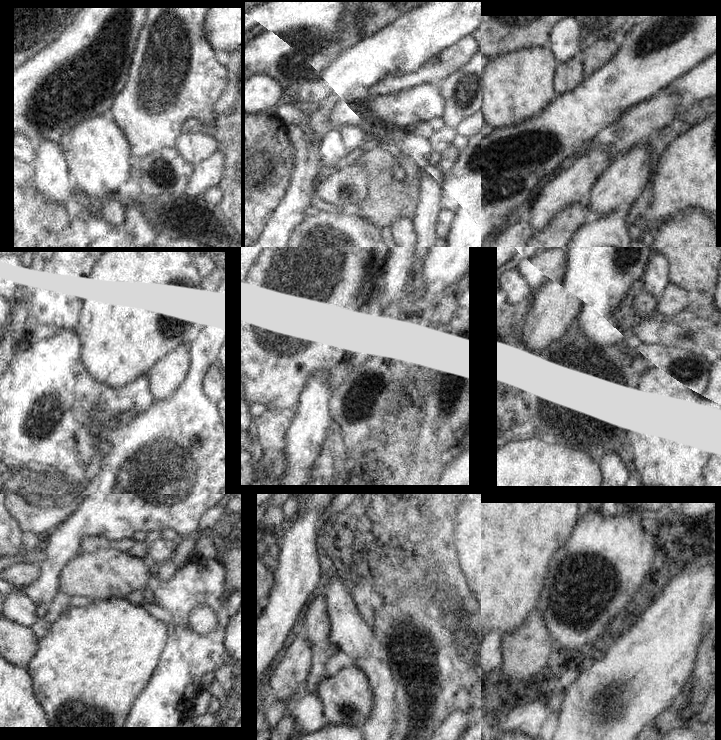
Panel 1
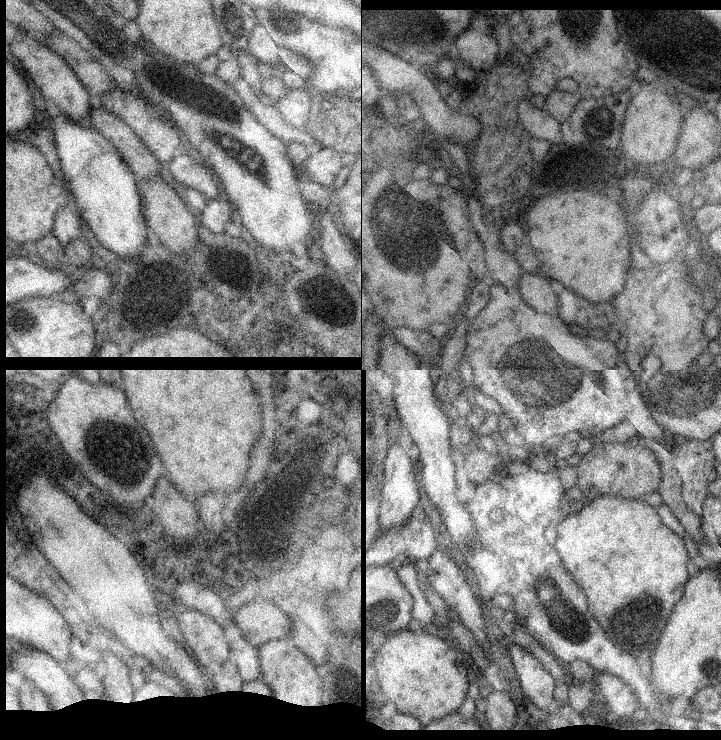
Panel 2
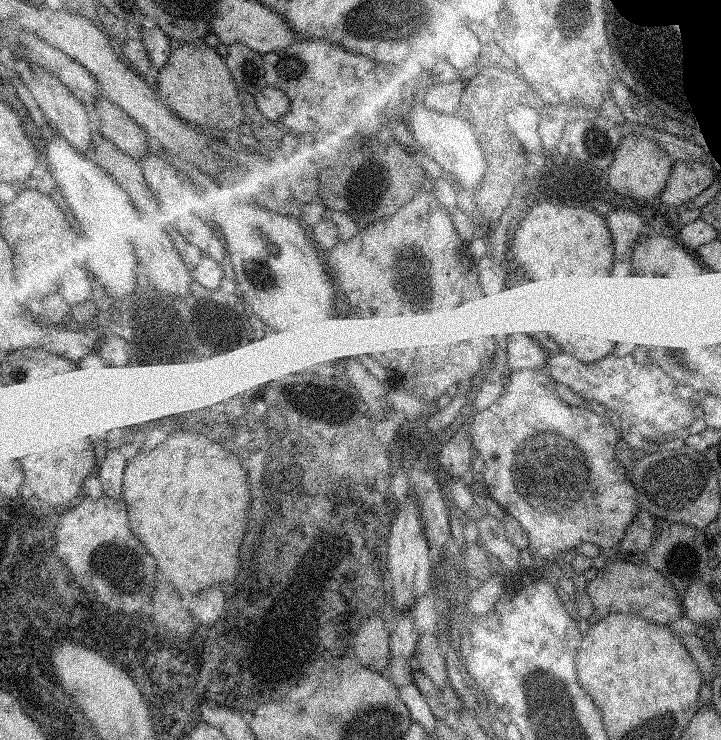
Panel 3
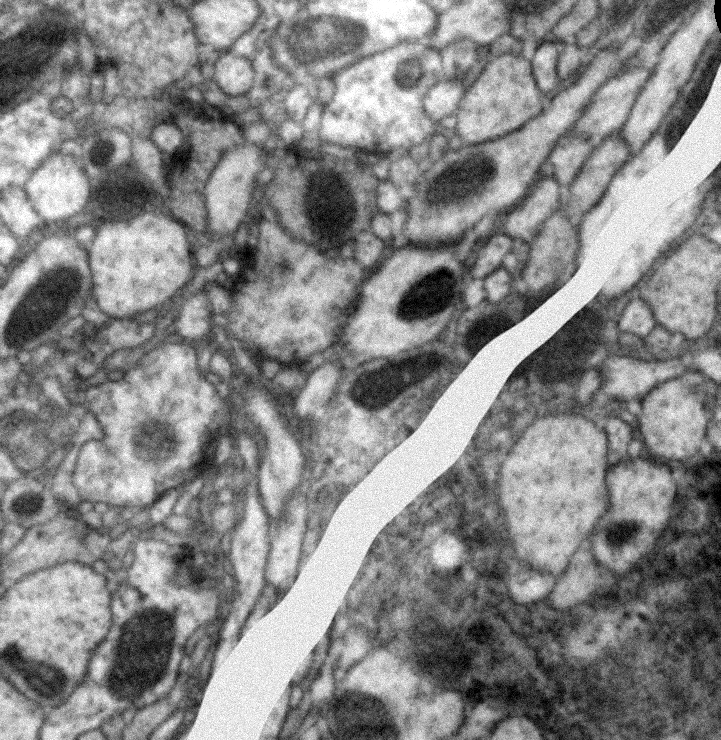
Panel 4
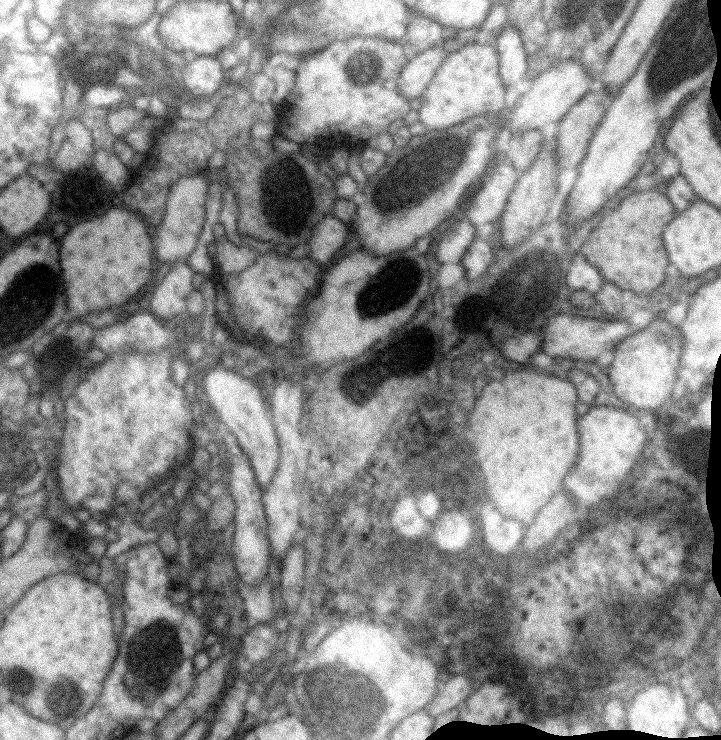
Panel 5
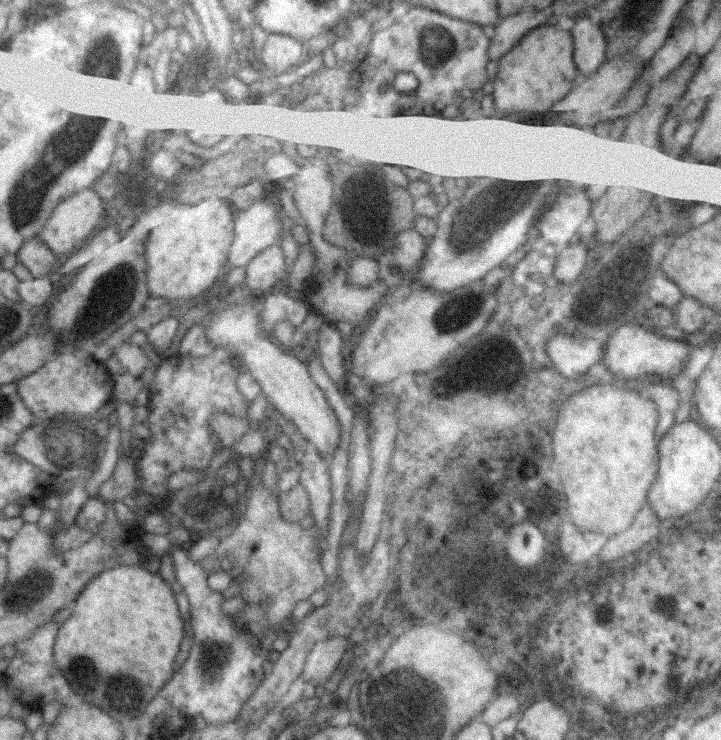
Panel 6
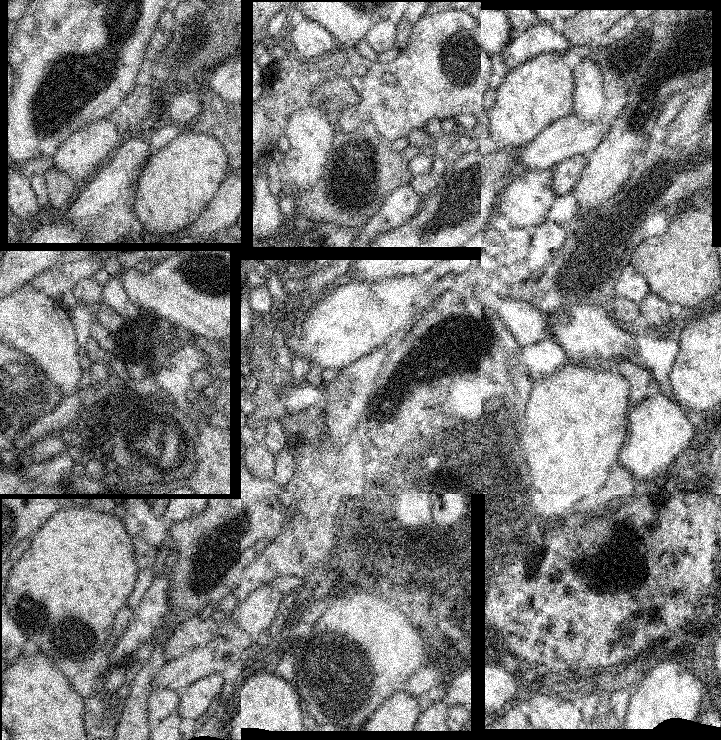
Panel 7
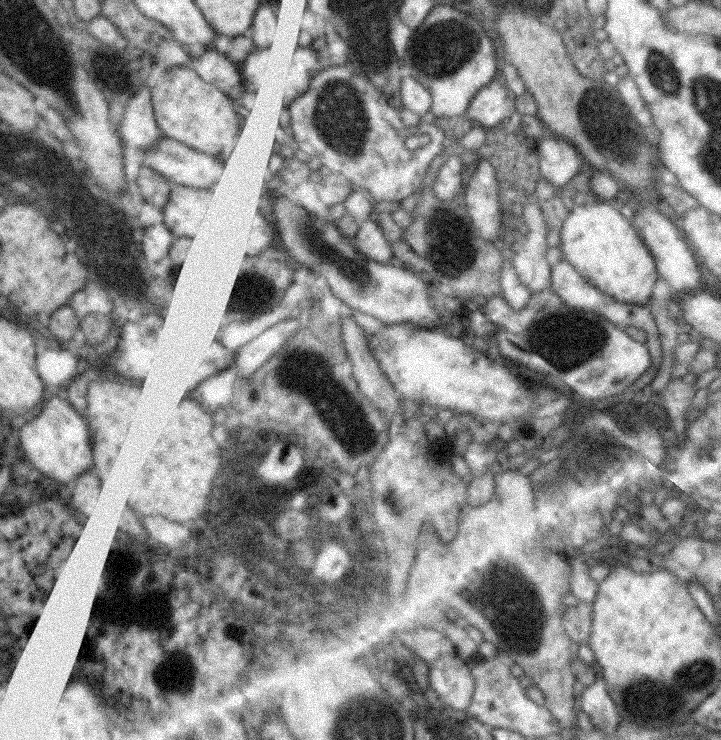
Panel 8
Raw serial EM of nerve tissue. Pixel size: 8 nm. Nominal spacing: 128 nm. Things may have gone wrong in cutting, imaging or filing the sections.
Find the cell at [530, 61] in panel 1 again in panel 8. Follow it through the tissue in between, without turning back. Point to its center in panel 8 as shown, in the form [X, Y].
[196, 112]

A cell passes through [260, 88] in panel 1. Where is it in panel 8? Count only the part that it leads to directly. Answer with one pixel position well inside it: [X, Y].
[488, 107]

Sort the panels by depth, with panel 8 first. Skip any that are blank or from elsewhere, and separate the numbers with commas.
8, 7, 6, 5, 4, 3, 2, 1

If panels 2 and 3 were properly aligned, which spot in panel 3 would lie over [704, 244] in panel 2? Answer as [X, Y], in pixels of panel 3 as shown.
[690, 259]

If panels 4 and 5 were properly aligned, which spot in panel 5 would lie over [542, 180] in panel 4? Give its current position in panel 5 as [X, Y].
[510, 159]

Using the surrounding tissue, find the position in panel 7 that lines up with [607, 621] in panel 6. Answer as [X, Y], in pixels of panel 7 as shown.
[564, 583]

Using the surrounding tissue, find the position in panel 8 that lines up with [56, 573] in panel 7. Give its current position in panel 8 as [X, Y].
[668, 638]

